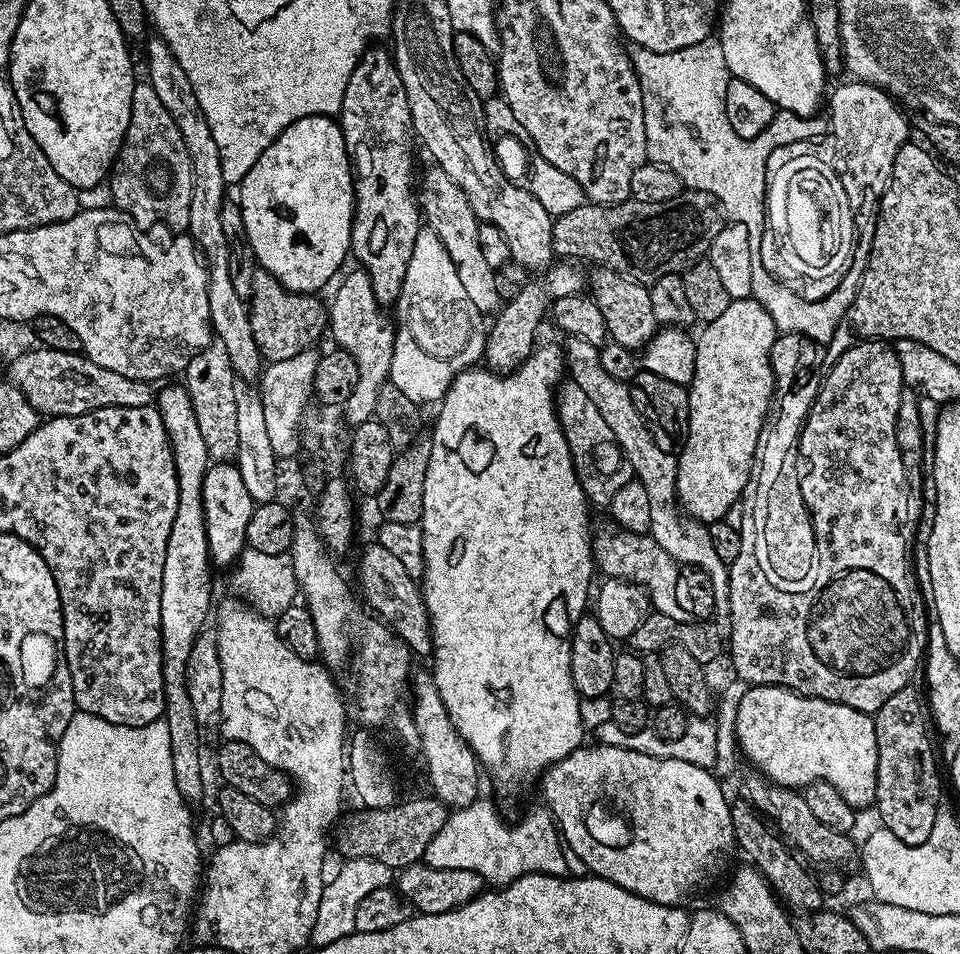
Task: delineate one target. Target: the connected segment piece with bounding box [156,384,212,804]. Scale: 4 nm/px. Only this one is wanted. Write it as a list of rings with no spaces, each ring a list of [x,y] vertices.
[[[182,384],[168,386],[156,394],[156,407],[166,426],[172,453],[175,474],[178,478],[178,514],[174,516],[170,537],[167,539],[166,561],[162,572],[162,595],[159,602],[160,639],[163,650],[164,719],[170,729],[170,748],[173,759],[175,785],[187,803],[195,804],[204,794],[202,754],[200,752],[200,722],[190,705],[189,692],[185,686],[190,650],[201,633],[210,604],[211,556],[208,553],[208,536],[205,533],[204,503],[201,488],[210,467],[206,442],[193,416],[193,404],[188,390]]]

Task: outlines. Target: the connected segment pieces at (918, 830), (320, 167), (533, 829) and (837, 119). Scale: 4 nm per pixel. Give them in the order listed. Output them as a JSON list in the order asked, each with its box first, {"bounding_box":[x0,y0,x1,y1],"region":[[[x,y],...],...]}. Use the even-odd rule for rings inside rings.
[{"bounding_box":[874,686,942,846],"region":[[[909,686],[898,690],[874,714],[876,737],[878,738],[878,774],[876,775],[876,798],[874,808],[880,811],[879,823],[890,829],[901,842],[909,846],[918,846],[930,838],[936,816],[942,810],[940,804],[940,776],[936,773],[937,753],[932,753],[932,736],[930,730],[930,712],[926,707],[925,697],[919,696]]]},{"bounding_box":[238,116,356,294],"region":[[[307,116],[306,118],[298,118],[298,122],[286,126],[286,130],[282,130],[282,134],[278,134],[278,138],[274,138],[274,142],[270,142],[270,146],[266,146],[266,150],[262,150],[258,162],[254,162],[254,166],[250,166],[250,174],[246,174],[246,178],[239,184],[238,192],[240,192],[238,203],[242,210],[242,222],[246,222],[246,234],[250,238],[250,246],[254,250],[259,267],[265,268],[270,274],[274,274],[274,278],[278,278],[278,282],[282,282],[282,286],[287,288],[289,292],[316,294],[321,291],[319,288],[326,287],[328,283],[331,285],[337,279],[336,271],[343,266],[344,259],[349,259],[350,256],[352,211],[356,199],[352,193],[352,161],[348,158],[346,142],[339,123],[333,117]]]},{"bounding_box":[426,798,569,886],"region":[[[478,798],[464,808],[449,811],[442,830],[434,834],[434,842],[430,842],[428,847],[426,862],[431,868],[474,870],[492,886],[507,886],[535,872],[551,876],[569,875],[569,853],[551,812],[528,812],[524,820],[517,824],[507,824],[503,814],[484,799]]]},{"bounding_box":[826,78,910,198],"region":[[[855,78],[849,81],[849,84],[838,85],[833,92],[831,89],[826,100],[826,116],[830,126],[832,122],[830,163],[849,193],[865,192],[876,198],[892,179],[894,158],[898,150],[909,143],[910,120],[900,113],[896,105],[899,103],[885,89]]]}]

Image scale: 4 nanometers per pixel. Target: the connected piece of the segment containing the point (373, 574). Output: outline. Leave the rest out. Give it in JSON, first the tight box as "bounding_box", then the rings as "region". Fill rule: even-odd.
{"bounding_box":[356,542,432,657],"region":[[[378,542],[371,543],[361,550],[360,561],[356,564],[356,576],[360,579],[358,590],[359,593],[361,590],[364,594],[363,603],[365,605],[368,603],[367,607],[400,637],[409,652],[417,657],[431,657],[432,623],[428,617],[424,593],[417,577],[406,574],[402,562],[395,554],[390,554],[386,546]]]}

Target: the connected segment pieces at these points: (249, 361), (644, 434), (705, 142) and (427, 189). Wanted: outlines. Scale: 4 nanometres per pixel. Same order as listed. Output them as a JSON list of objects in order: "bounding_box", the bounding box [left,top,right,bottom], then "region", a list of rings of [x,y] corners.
[{"bounding_box":[144,35,262,382],"region":[[[153,35],[151,39],[144,48],[145,54],[148,55],[147,83],[154,86],[154,94],[158,94],[162,106],[170,110],[170,118],[174,118],[175,124],[178,125],[182,142],[186,142],[186,154],[190,154],[192,189],[187,235],[192,237],[208,269],[208,321],[211,322],[212,331],[220,339],[222,346],[226,346],[226,354],[230,354],[230,362],[237,377],[252,382],[261,375],[262,357],[258,342],[254,342],[254,330],[250,330],[248,305],[245,300],[238,298],[230,279],[230,250],[226,246],[226,234],[222,231],[222,206],[226,199],[226,185],[222,178],[222,158],[218,158],[218,142],[214,142],[214,134],[210,134],[210,122],[206,122],[206,114],[202,114],[202,106],[198,106],[198,98],[194,94],[194,86],[190,86],[190,78],[186,78],[186,70],[178,66],[178,58],[174,58],[170,46],[161,36]]]},{"bounding_box":[562,338,728,610],"region":[[[568,338],[565,341],[562,350],[566,355],[566,368],[570,373],[571,383],[582,386],[586,398],[590,398],[594,406],[598,406],[598,414],[602,414],[606,426],[610,426],[610,434],[614,434],[620,455],[624,457],[631,475],[646,486],[646,494],[650,497],[648,532],[654,538],[654,542],[658,542],[658,546],[662,546],[662,550],[666,550],[666,554],[670,554],[670,558],[674,558],[677,564],[692,565],[704,570],[713,583],[715,607],[720,610],[727,609],[728,565],[722,562],[722,558],[718,558],[718,553],[710,542],[708,525],[685,514],[680,507],[680,501],[676,499],[677,453],[667,452],[650,424],[648,429],[643,414],[636,409],[636,404],[632,401],[633,389],[625,381],[612,377],[600,364],[601,349],[577,338]]]},{"bounding_box":[631,38,825,234],"region":[[[709,38],[694,46],[686,46],[673,52],[651,52],[645,48],[636,48],[631,53],[632,65],[640,79],[642,102],[644,103],[644,121],[646,122],[646,142],[648,143],[648,160],[653,164],[664,164],[677,176],[685,189],[697,188],[715,196],[723,215],[729,221],[744,224],[746,230],[753,234],[762,228],[762,213],[758,210],[760,184],[768,180],[768,152],[776,148],[776,144],[796,144],[800,136],[812,136],[816,126],[824,123],[825,117],[799,116],[793,112],[777,111],[770,135],[754,137],[751,142],[744,141],[728,127],[728,115],[724,112],[726,102],[726,86],[730,73],[726,66],[726,58],[722,58],[722,46],[719,39]]]},{"bounding_box":[418,166,502,314],"region":[[[435,166],[429,168],[429,172],[424,176],[422,190],[420,189],[418,194],[423,219],[427,227],[432,228],[434,234],[440,237],[447,254],[450,254],[459,281],[466,289],[467,297],[483,314],[495,314],[500,311],[502,301],[498,294],[498,286],[494,283],[496,269],[486,263],[486,257],[482,254],[482,245],[478,243],[480,221],[477,220],[474,210],[470,210],[470,202],[466,202],[466,194],[462,194],[458,182],[454,182],[454,178],[446,174],[446,170]]]}]

